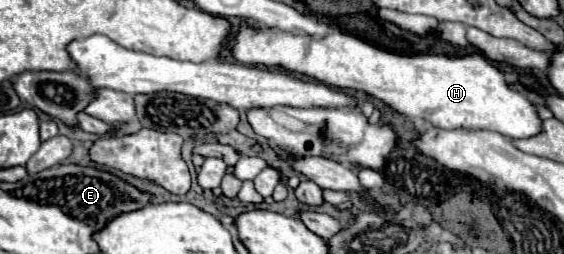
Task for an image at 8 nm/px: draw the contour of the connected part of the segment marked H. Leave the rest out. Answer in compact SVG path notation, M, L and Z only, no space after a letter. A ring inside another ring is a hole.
M241 26L241 30L229 40L229 48L233 50L233 56L243 64L261 64L261 66L283 66L289 72L311 76L323 84L335 86L335 88L351 88L371 94L377 100L383 100L389 108L405 114L411 120L425 120L433 124L435 128L443 130L491 130L499 132L507 138L519 140L519 138L533 138L535 134L541 134L543 120L539 118L537 106L525 96L525 92L515 90L509 86L505 74L493 66L483 54L469 54L461 58L449 58L449 56L437 56L437 54L417 54L417 56L401 56L395 52L379 50L351 34L343 34L339 30L333 30L323 40L313 40L309 36L295 36L281 30L253 30L251 26Z

